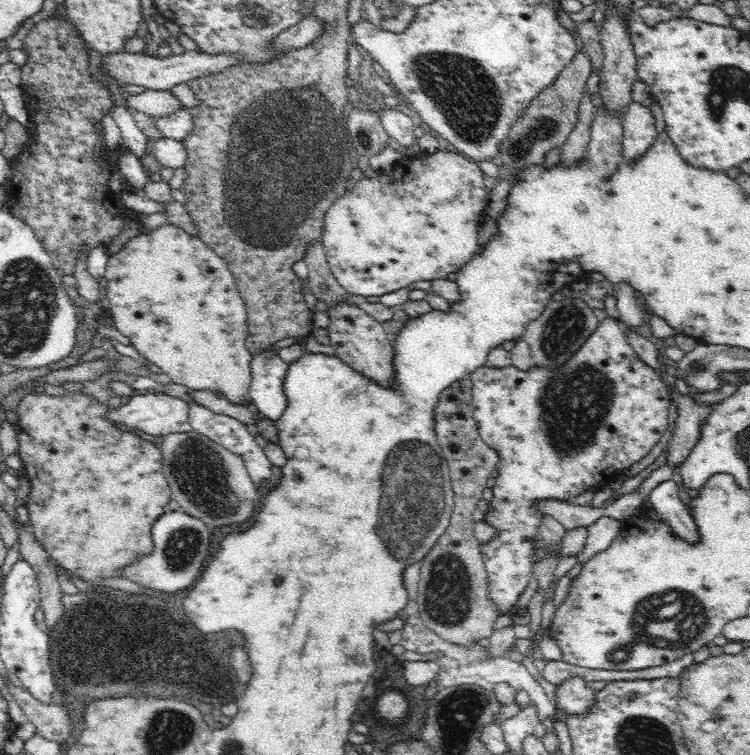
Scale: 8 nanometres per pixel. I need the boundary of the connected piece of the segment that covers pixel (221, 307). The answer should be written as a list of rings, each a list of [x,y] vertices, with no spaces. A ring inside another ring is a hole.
[[[170,223],[164,224],[146,234],[140,234],[132,238],[118,254],[112,254],[106,267],[106,298],[110,298],[110,314],[114,316],[114,326],[124,336],[128,337],[131,346],[134,347],[148,362],[156,364],[164,374],[172,378],[172,382],[194,390],[205,390],[216,393],[221,399],[228,399],[230,403],[240,405],[248,397],[247,390],[251,385],[251,360],[255,353],[247,347],[249,335],[248,310],[244,300],[240,298],[240,292],[236,292],[236,280],[233,272],[228,268],[226,260],[222,260],[216,253],[196,235],[190,235],[185,230]]]

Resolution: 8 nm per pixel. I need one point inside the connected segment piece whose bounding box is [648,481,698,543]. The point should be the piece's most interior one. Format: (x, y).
(665, 499)

